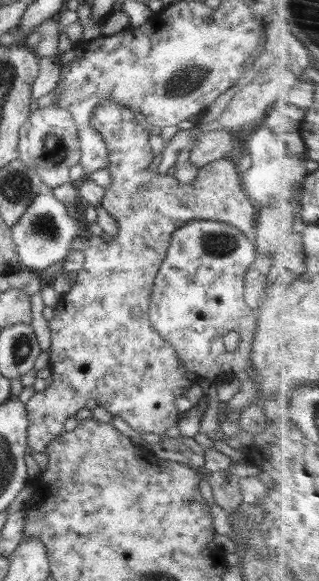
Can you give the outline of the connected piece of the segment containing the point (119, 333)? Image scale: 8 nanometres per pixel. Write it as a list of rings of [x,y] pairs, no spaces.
[[[103,102],[99,104],[98,107],[94,108],[94,114],[91,117],[90,125],[94,126],[103,137],[105,144],[107,145],[108,150],[108,164],[110,164],[106,169],[109,171],[111,177],[111,184],[105,188],[105,196],[101,199],[100,204],[102,207],[117,221],[119,232],[110,237],[100,237],[92,236],[89,240],[76,239],[71,242],[72,250],[81,251],[84,254],[84,263],[80,271],[77,271],[77,277],[75,282],[72,283],[71,289],[66,294],[62,294],[58,300],[57,306],[54,308],[53,317],[48,320],[48,326],[51,333],[51,345],[48,349],[50,356],[50,365],[49,373],[51,374],[51,384],[43,391],[35,391],[33,397],[31,397],[27,403],[25,403],[27,418],[29,419],[29,424],[27,428],[27,442],[30,451],[33,453],[46,452],[47,446],[52,442],[61,437],[64,432],[65,420],[70,416],[76,416],[76,414],[87,406],[87,400],[95,398],[99,406],[103,406],[112,416],[119,416],[129,424],[129,426],[137,431],[140,434],[143,433],[153,433],[153,434],[165,434],[167,431],[172,430],[173,427],[176,427],[178,424],[180,426],[180,431],[182,437],[193,437],[195,442],[199,445],[201,451],[214,448],[214,438],[210,434],[205,432],[197,432],[200,427],[200,419],[202,416],[205,416],[204,411],[207,410],[208,399],[207,396],[202,396],[197,404],[191,408],[190,412],[187,412],[187,416],[182,418],[182,422],[179,423],[177,420],[179,418],[180,411],[175,406],[175,398],[179,394],[184,395],[185,388],[189,388],[194,382],[197,381],[197,376],[195,376],[191,371],[188,371],[183,363],[178,359],[176,350],[170,346],[170,344],[152,327],[151,321],[148,317],[148,308],[150,307],[150,298],[152,295],[154,280],[158,270],[160,269],[163,259],[167,256],[166,252],[170,245],[170,240],[172,235],[175,233],[175,230],[180,226],[183,226],[186,222],[190,220],[216,220],[223,221],[224,223],[230,224],[235,228],[238,228],[243,232],[244,236],[251,241],[256,246],[256,215],[257,208],[256,204],[247,196],[247,193],[243,190],[242,183],[240,180],[240,172],[236,165],[236,161],[229,161],[225,158],[214,160],[212,163],[206,164],[204,167],[199,167],[197,171],[197,176],[191,184],[179,184],[178,180],[170,174],[161,174],[157,170],[152,171],[149,169],[149,164],[151,164],[154,154],[151,151],[151,145],[149,144],[149,128],[142,127],[139,123],[135,121],[134,114],[121,104],[115,104],[112,102]]]

